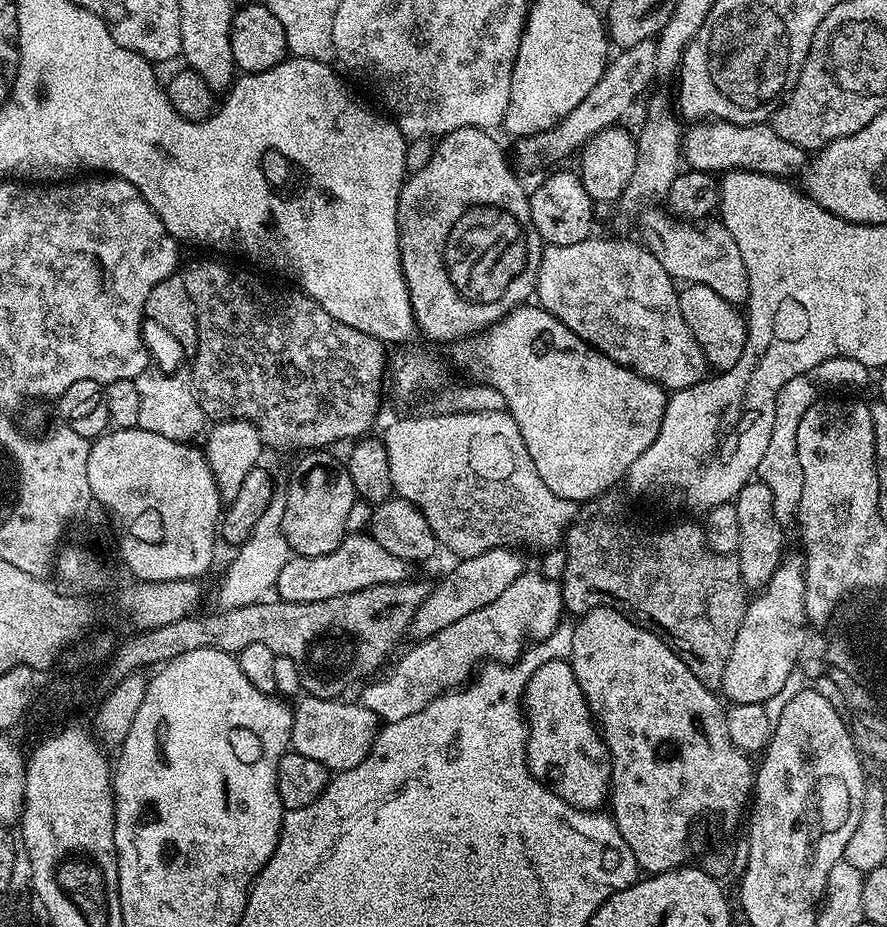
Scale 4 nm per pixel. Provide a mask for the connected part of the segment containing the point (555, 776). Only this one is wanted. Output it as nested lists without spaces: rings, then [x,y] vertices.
[[[551,660],[530,678],[526,695],[522,701],[523,711],[526,713],[528,725],[528,767],[531,768],[536,779],[547,784],[563,800],[573,804],[576,808],[596,810],[600,803],[607,801],[612,786],[612,759],[608,747],[604,744],[604,737],[600,735],[599,727],[588,709],[582,686],[578,686],[578,678],[574,678],[574,670],[568,660]]]

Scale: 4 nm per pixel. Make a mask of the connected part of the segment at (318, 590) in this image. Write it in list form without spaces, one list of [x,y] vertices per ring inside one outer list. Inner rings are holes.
[[[353,532],[345,535],[340,545],[334,550],[330,550],[330,554],[321,556],[289,555],[282,570],[278,570],[274,592],[279,599],[286,602],[322,602],[322,598],[338,598],[338,594],[354,594],[354,590],[366,590],[370,586],[400,584],[413,575],[412,568],[413,565],[409,561],[394,557],[369,534]]]

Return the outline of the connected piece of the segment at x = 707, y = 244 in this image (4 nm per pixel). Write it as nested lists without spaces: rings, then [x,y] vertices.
[[[656,206],[641,211],[638,219],[640,219],[641,236],[639,239],[644,247],[654,254],[654,258],[662,262],[662,270],[666,270],[666,274],[670,274],[673,280],[683,282],[685,285],[710,286],[714,294],[722,294],[726,302],[737,306],[747,301],[746,262],[742,262],[742,250],[738,250],[738,242],[730,238],[730,230],[726,230],[723,224],[685,222],[679,218],[673,218],[667,211],[659,212]]]

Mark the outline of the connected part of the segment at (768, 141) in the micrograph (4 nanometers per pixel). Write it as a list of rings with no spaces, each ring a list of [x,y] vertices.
[[[709,119],[707,122],[696,122],[692,128],[683,133],[682,136],[682,160],[689,169],[698,172],[710,172],[723,174],[725,172],[757,172],[767,176],[778,176],[781,178],[796,178],[803,173],[809,163],[810,156],[807,151],[794,142],[786,142],[786,138],[778,138],[778,130],[774,130],[771,123],[763,124],[735,124],[725,120]]]

